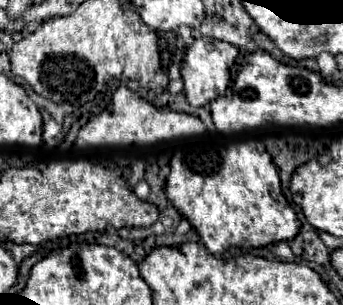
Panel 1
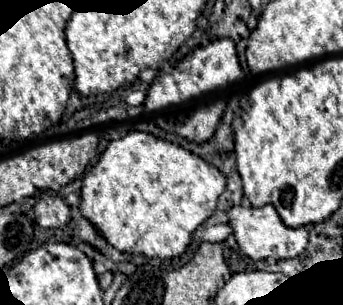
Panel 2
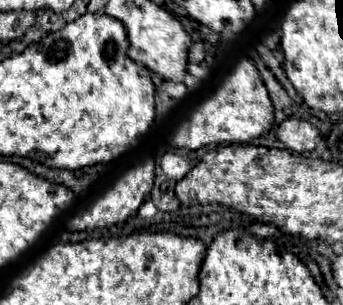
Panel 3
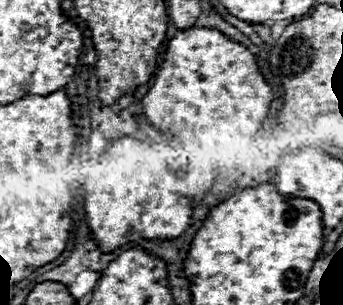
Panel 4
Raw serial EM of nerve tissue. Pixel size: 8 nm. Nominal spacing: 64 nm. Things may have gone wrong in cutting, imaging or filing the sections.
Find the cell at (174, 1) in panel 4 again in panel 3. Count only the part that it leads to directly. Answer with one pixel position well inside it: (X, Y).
(298, 135)

